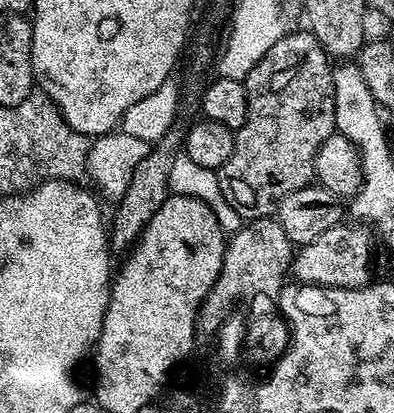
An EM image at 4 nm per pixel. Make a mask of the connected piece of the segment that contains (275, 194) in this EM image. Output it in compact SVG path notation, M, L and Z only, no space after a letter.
M301 28L285 33L284 37L270 48L260 60L250 68L248 77L243 79L248 93L248 115L246 124L235 131L236 143L230 160L219 171L222 195L244 220L251 220L273 213L274 207L290 192L298 192L304 186L313 185L316 177L316 157L318 148L324 141L337 133L334 116L333 63L311 31Z

